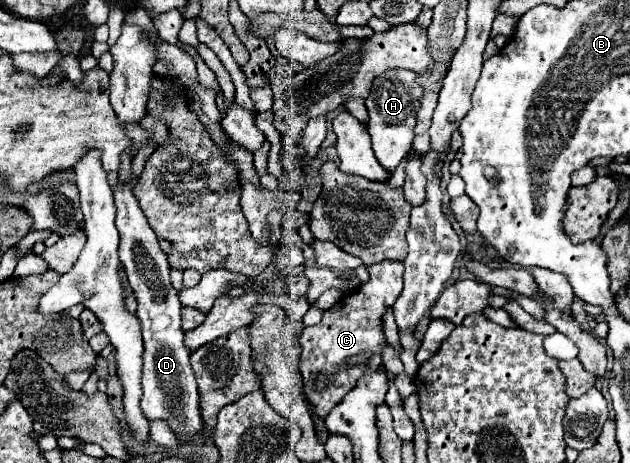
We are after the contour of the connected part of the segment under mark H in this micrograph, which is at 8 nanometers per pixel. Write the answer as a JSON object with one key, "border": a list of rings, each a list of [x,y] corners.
{"border":[[[408,69],[400,71],[384,71],[384,75],[378,75],[372,83],[370,95],[366,99],[368,109],[368,133],[372,139],[372,149],[378,159],[378,163],[388,171],[394,173],[404,155],[412,149],[414,141],[414,125],[416,125],[416,111],[420,107],[420,85],[416,83],[416,73]]]}

